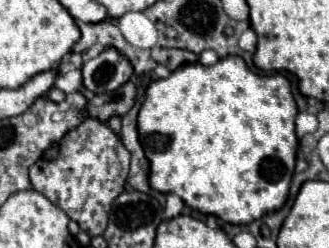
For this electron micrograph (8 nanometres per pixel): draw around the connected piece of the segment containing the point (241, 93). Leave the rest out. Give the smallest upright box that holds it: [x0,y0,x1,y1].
[137,56,297,224]

